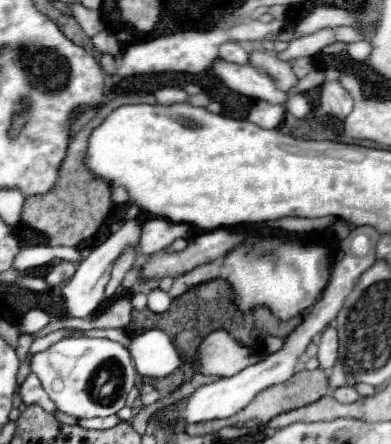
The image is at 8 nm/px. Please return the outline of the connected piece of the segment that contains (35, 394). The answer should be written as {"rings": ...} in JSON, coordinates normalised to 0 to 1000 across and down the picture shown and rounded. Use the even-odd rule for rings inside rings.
{"rings":[[[74,842],[69,856],[54,865],[49,874],[49,887],[54,887],[54,901],[64,910],[95,910],[105,914],[115,928],[125,932],[141,932],[146,928],[146,914],[141,905],[115,887],[110,869],[105,869],[105,856],[90,847],[90,842]]]}

